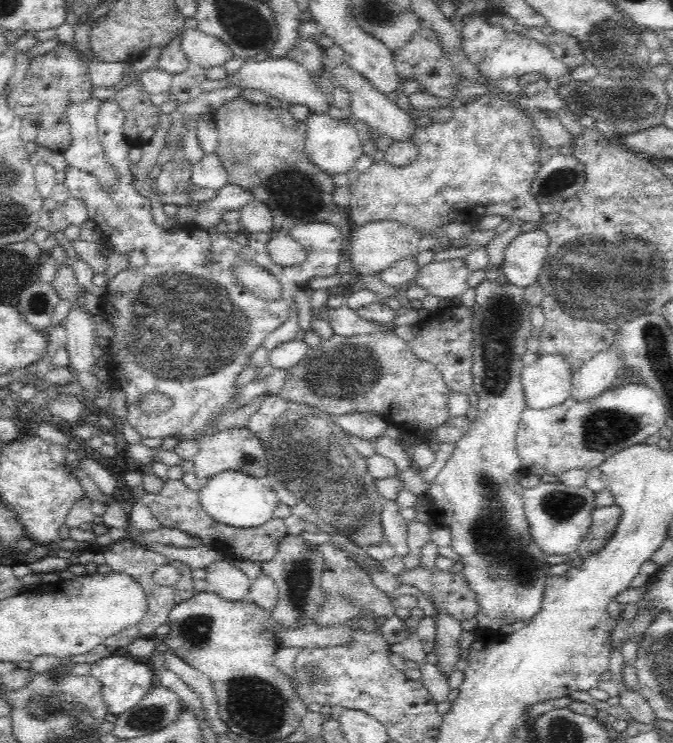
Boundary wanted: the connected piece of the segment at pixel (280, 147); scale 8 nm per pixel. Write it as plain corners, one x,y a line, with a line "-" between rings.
242,96
233,101
226,101
215,111
211,112
213,124
217,131
216,155
220,158
224,169
227,169
228,184
240,186
252,193
255,200
259,200
270,207
273,213
273,227
270,234
268,248
270,259
280,266
294,266
305,260
303,247
288,237
292,228
300,223
327,222
341,229
344,244
350,243
351,223
345,208
334,203
332,195
335,192
333,176
317,168
304,153
307,127
305,122
294,119
289,110
271,108
266,103
256,105
245,101

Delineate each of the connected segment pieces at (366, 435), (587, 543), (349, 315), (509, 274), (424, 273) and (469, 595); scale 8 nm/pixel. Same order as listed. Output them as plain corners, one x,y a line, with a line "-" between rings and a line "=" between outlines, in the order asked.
364,410
335,417
335,421
344,432
368,441
384,435
386,427
390,424
382,416
369,412
366,414
=
614,504
604,508
596,507
591,514
592,522
587,537
577,546
578,554
585,559
592,553
601,551
615,533
620,520
621,508
=
346,303
338,308
328,306
326,310
322,312
322,315
328,321
330,328
334,330
334,334
345,337
361,334
385,333
386,331
395,332
396,328
396,325
393,323
380,326
379,324
374,324
369,320
360,318
358,313
348,307
=
539,227
514,238
508,244
501,264
507,282
522,288
536,282
548,250
550,238
=
462,258
430,261
415,274
415,282
440,300
451,302
466,292
474,276
=
421,566
403,571
398,574
398,580
402,585
410,585
416,587
420,592
428,595
435,606
436,611
445,612
452,616
463,627
472,627
476,622
476,614
478,614
479,605
474,592
470,590
466,579
462,572
454,574
451,570
426,570

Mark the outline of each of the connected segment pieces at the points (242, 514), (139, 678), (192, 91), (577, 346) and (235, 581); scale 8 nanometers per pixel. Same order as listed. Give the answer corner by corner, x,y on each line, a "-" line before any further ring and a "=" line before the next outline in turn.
224,471
207,479
206,486
198,493
202,508
208,516
215,522
236,528
262,526
274,516
274,511
281,504
273,489
261,479
240,471
=
109,655
92,664
91,673
101,686
109,714
120,715
136,706
153,688
153,672
125,656
=
189,62
182,72
172,77
170,92
176,98
175,105
189,103
203,92
200,84
206,80
206,70
206,67
=
546,294
540,302
540,309
544,311
544,324
540,328
539,340
540,347
536,355
544,356
562,353
568,357
570,371
572,374
580,368
581,364
593,357
594,353
605,349
608,345
614,343
616,332
606,327
601,322
592,322
578,319
566,314
566,311
559,305
553,295
=
224,556
208,566
205,592
216,594
226,601
240,601
246,597
251,580
241,567
232,564
231,558

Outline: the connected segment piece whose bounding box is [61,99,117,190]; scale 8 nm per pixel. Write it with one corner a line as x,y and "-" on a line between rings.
92,99
90,102
70,104
70,106
68,106
68,110
66,110
66,119
68,127
70,127
70,137
72,137
72,140
68,149
61,154
61,156
62,159
66,160
66,163
68,163
70,167
95,176
96,181
100,183
100,187
110,190
117,182
117,173
115,172
114,166
111,166
111,164
107,162
104,150
100,143
100,136
98,133
98,112
100,112
102,106
100,106
99,102
100,101
96,99

